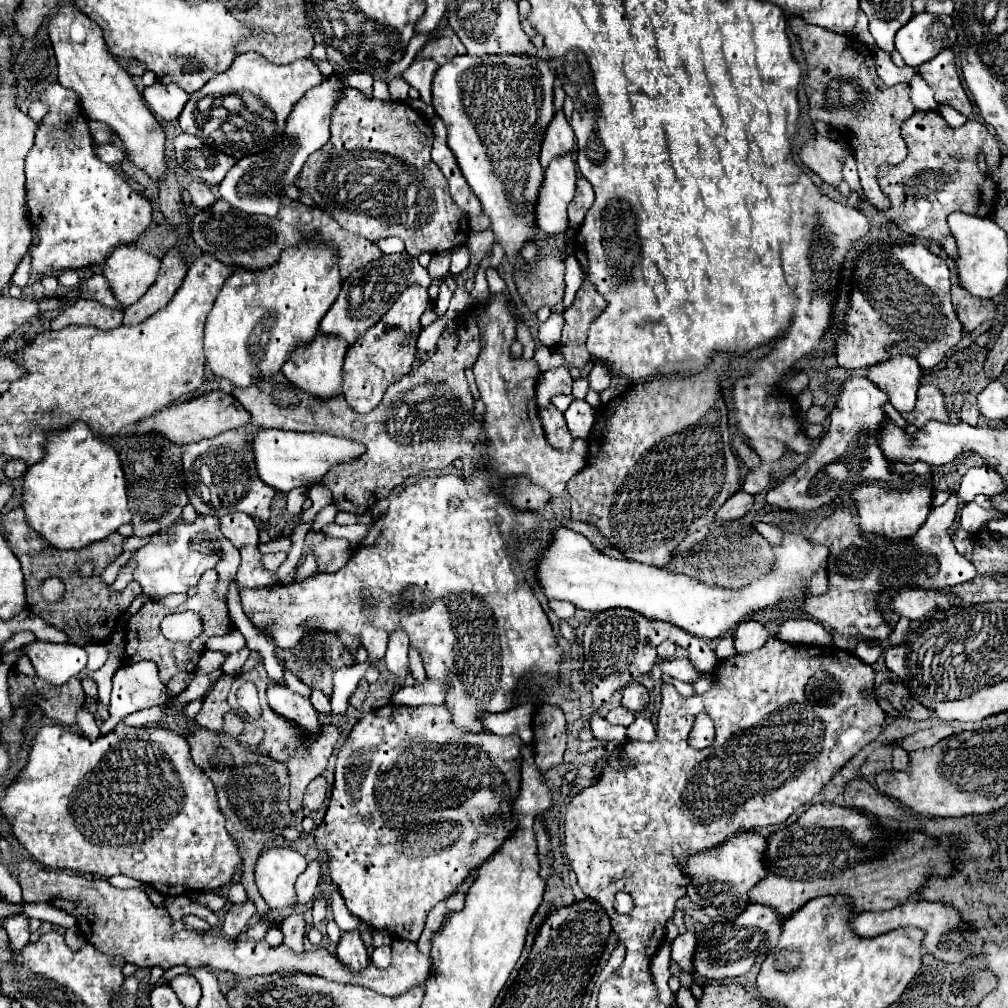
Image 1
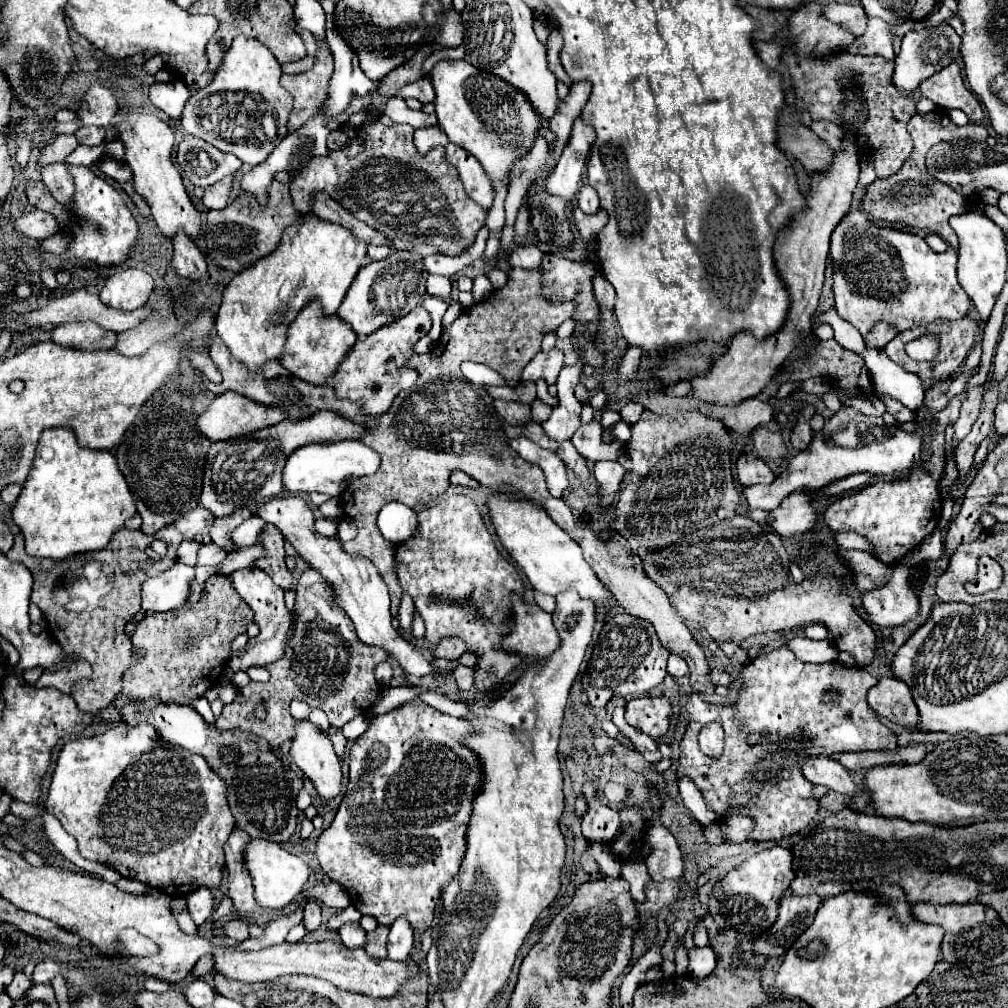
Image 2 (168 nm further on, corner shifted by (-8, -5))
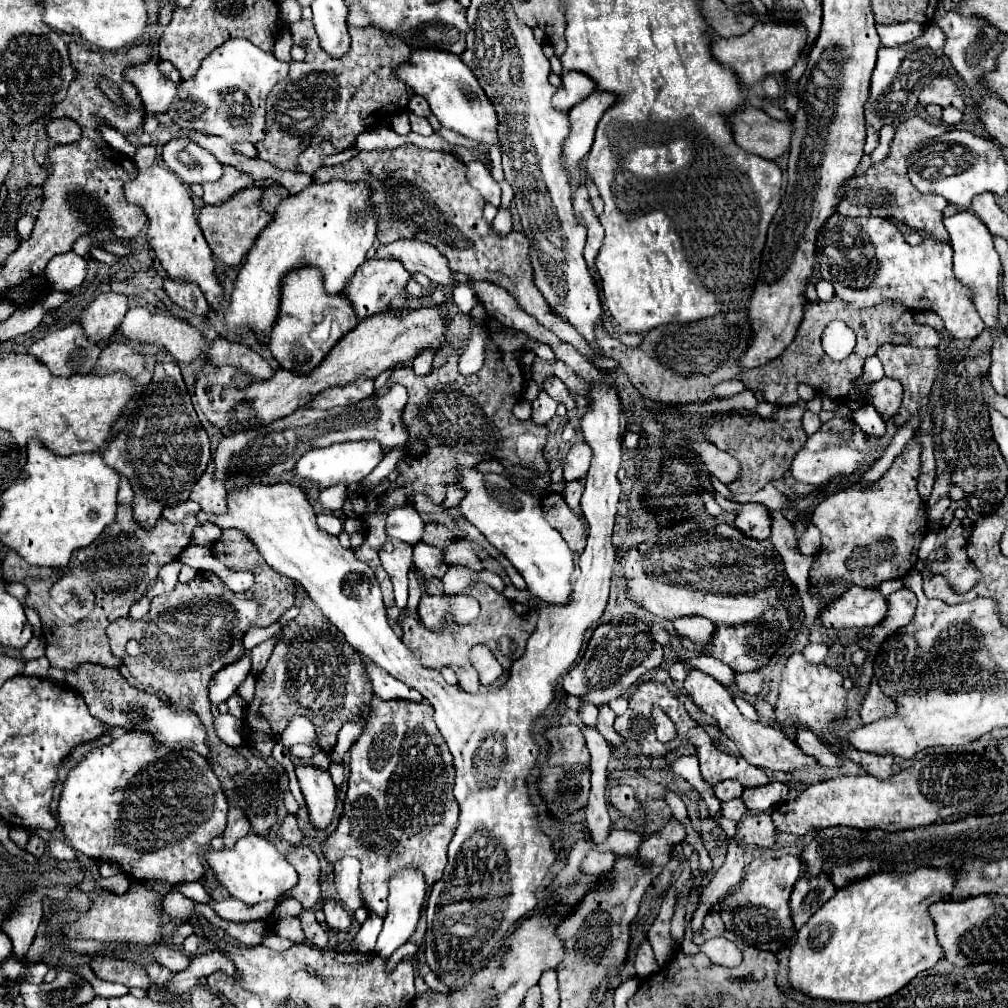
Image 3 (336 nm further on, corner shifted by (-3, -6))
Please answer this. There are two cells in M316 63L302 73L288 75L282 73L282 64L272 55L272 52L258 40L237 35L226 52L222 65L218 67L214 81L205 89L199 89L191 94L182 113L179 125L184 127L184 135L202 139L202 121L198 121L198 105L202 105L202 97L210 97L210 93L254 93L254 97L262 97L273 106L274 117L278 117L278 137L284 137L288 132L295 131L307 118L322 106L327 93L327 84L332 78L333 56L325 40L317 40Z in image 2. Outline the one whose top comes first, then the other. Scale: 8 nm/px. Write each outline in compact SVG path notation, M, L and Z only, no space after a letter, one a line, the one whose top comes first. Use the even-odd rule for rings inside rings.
M237 35L226 52L222 65L215 70L216 76L214 81L205 89L199 89L196 93L191 94L182 113L179 125L184 127L184 135L202 139L202 121L198 121L198 105L202 105L202 97L210 97L210 93L254 93L254 97L262 97L264 101L270 101L273 106L274 117L278 117L278 137L284 137L288 134L288 124L290 114L292 114L293 98L292 94L286 91L281 85L282 64L272 55L272 52L258 40Z
M317 40L316 63L302 73L281 76L281 85L292 94L293 108L288 124L289 132L298 129L307 118L322 106L327 84L332 78L333 56L325 40Z

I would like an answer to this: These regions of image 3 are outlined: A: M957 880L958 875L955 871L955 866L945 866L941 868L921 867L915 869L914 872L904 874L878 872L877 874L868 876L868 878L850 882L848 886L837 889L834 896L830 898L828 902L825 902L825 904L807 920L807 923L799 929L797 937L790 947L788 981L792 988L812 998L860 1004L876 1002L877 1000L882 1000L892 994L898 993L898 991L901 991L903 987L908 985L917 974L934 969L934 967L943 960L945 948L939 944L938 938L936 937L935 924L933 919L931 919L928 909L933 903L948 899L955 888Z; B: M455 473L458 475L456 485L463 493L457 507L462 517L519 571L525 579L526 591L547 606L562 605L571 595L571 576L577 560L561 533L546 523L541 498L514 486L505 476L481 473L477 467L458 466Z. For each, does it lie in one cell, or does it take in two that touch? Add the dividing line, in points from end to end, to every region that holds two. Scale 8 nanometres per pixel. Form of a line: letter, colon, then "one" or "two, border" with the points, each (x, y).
A: one
B: one

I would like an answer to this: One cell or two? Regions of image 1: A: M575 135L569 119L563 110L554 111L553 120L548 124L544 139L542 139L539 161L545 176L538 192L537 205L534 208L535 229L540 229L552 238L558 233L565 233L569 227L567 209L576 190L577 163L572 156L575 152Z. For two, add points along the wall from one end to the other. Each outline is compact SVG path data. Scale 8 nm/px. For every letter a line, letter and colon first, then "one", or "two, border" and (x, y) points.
A: two, border (571, 155), (557, 156), (545, 169)

